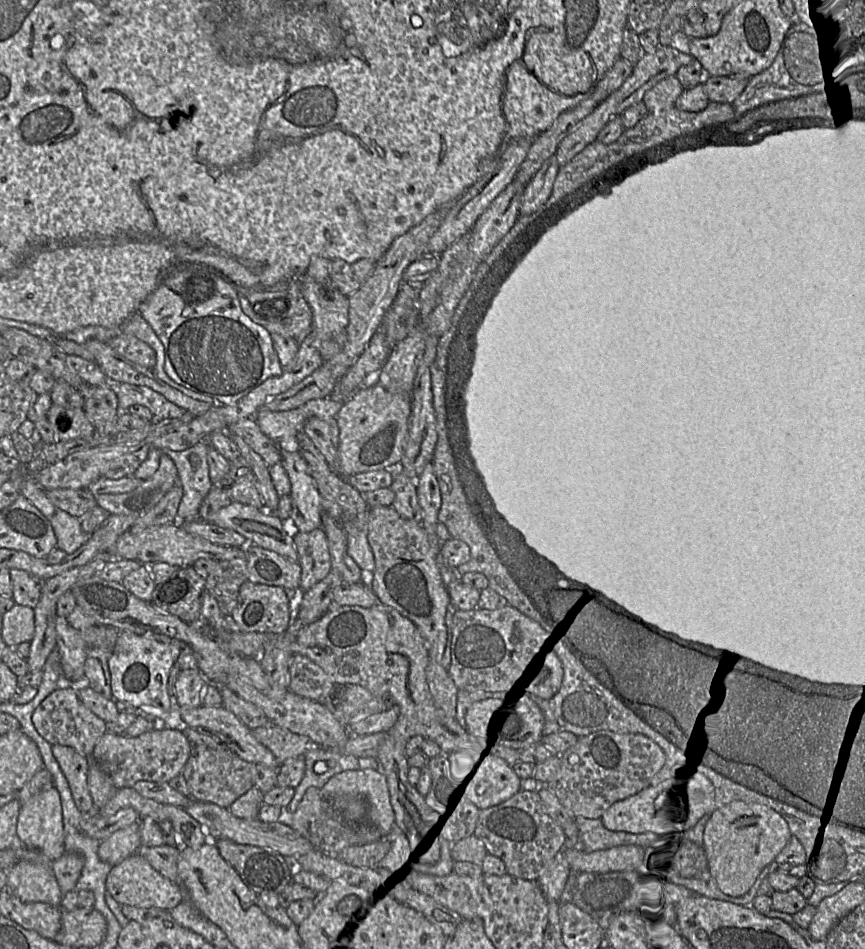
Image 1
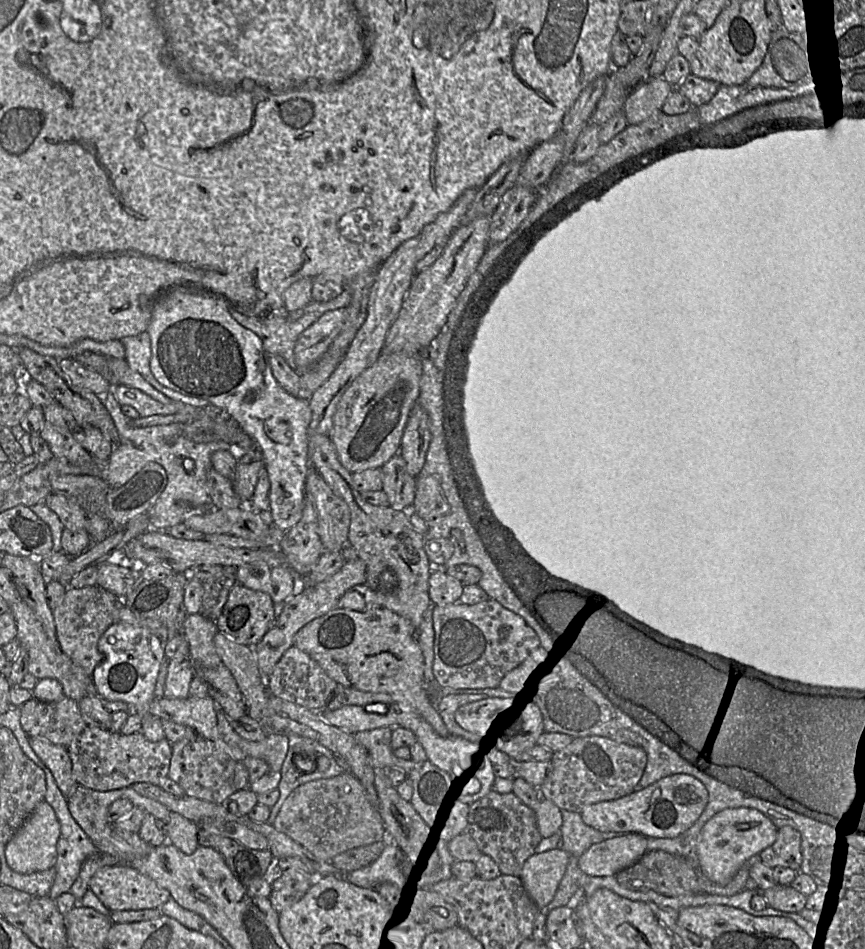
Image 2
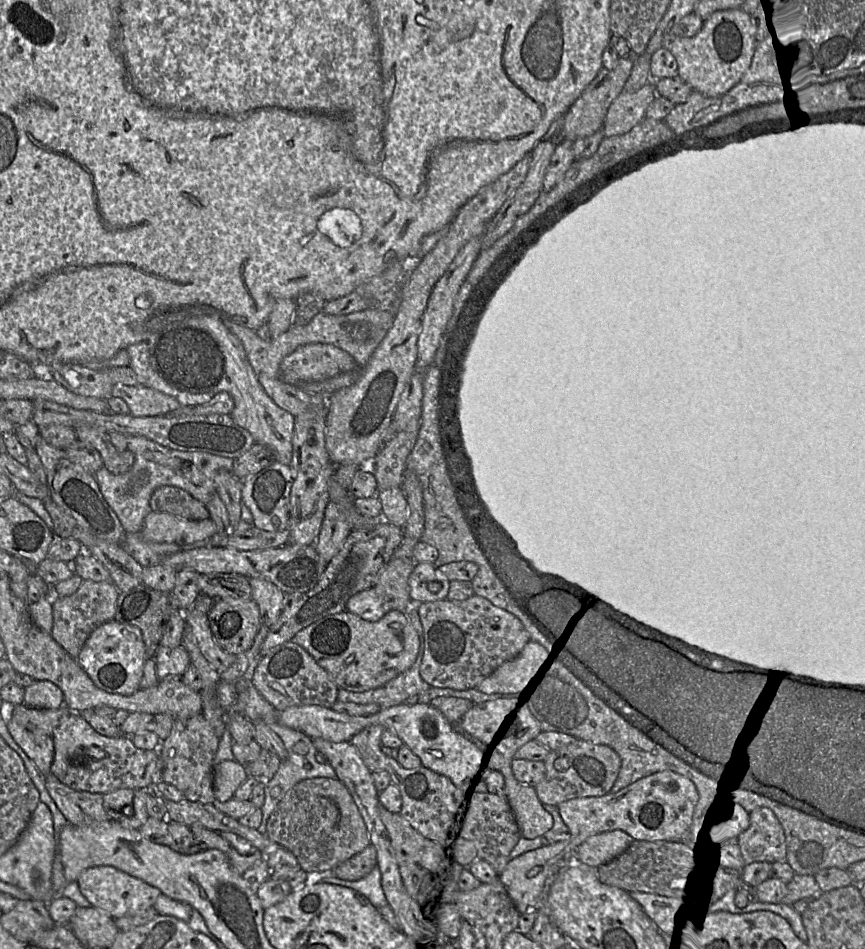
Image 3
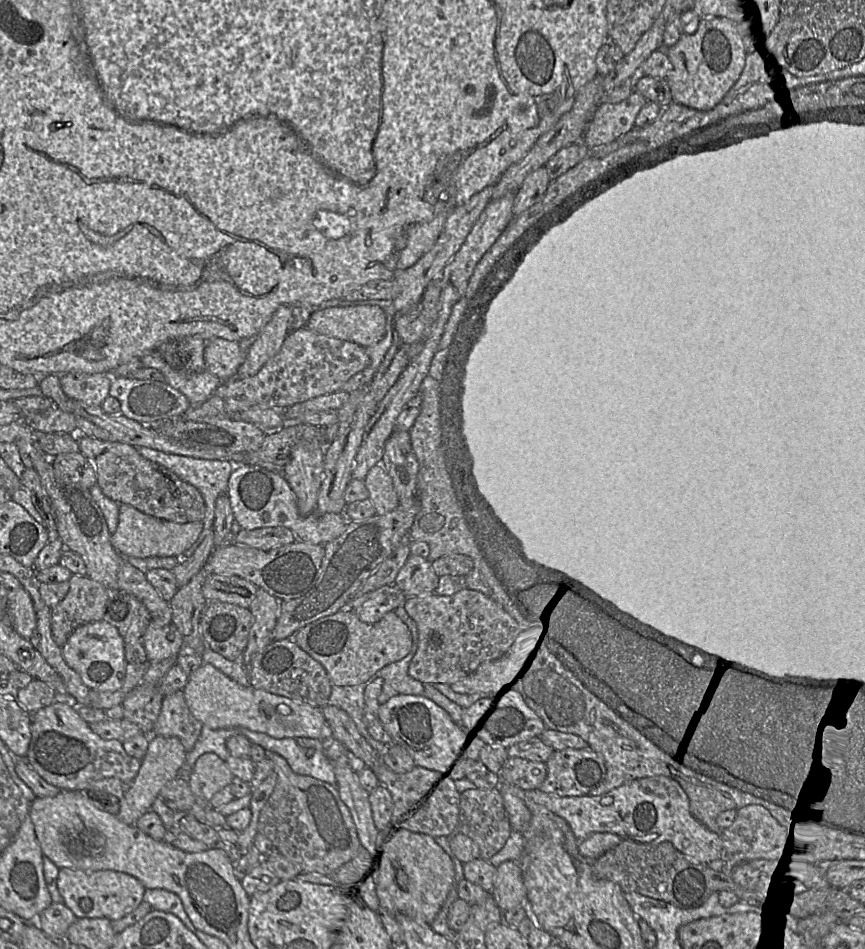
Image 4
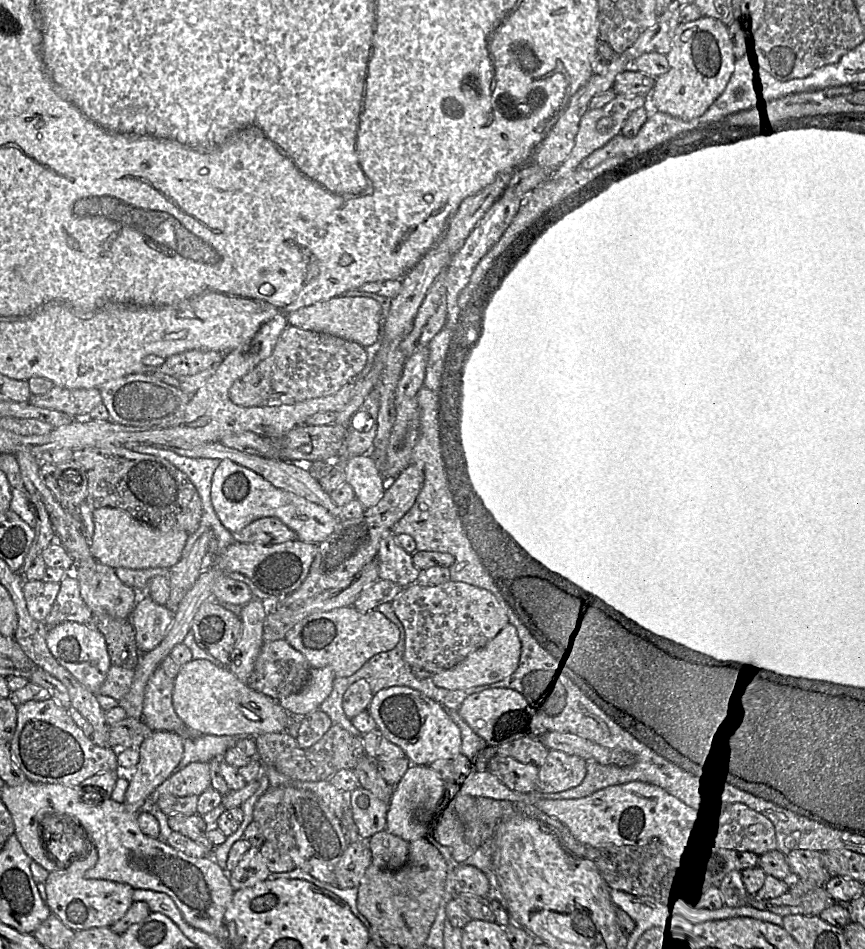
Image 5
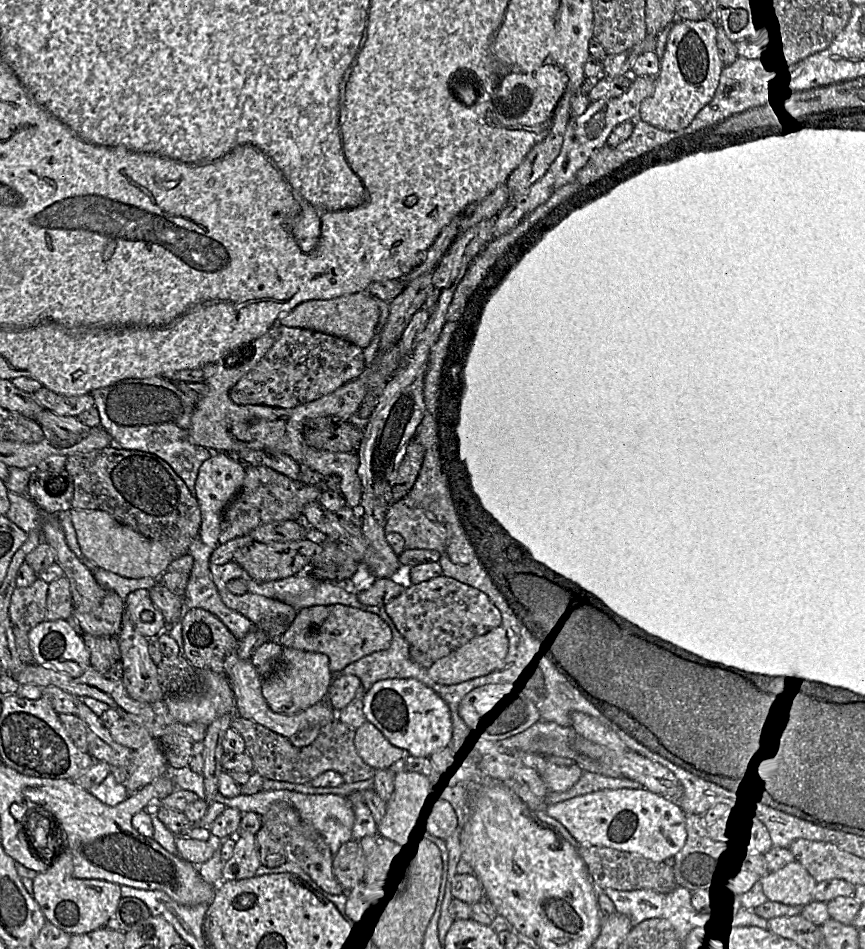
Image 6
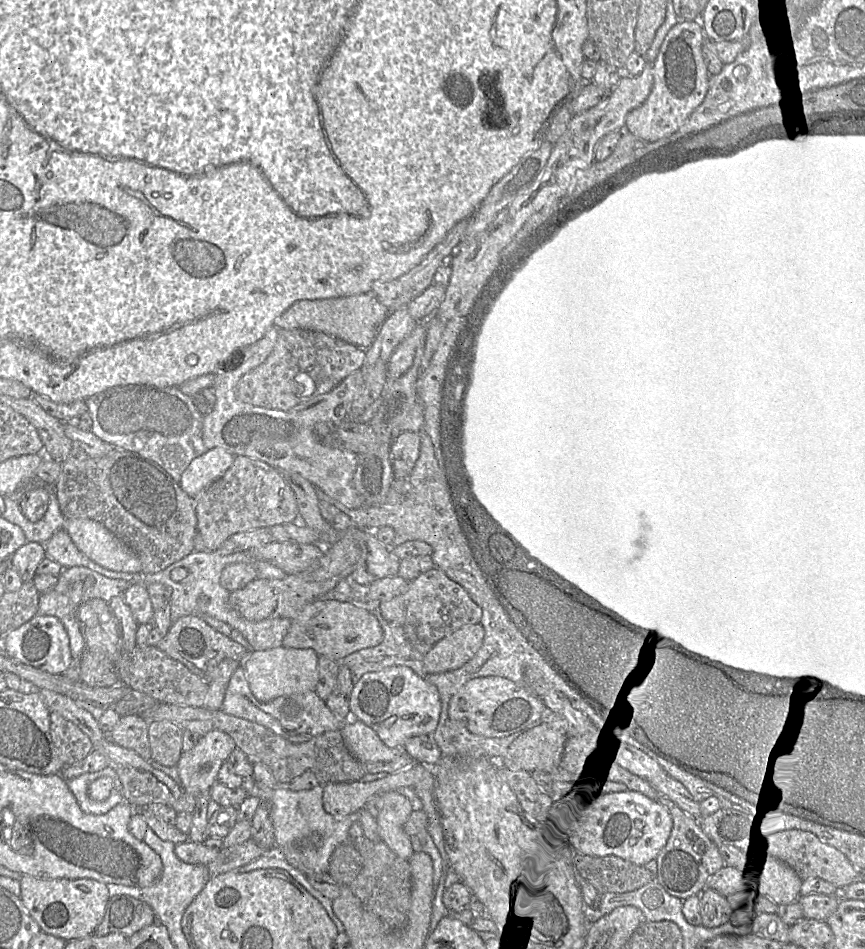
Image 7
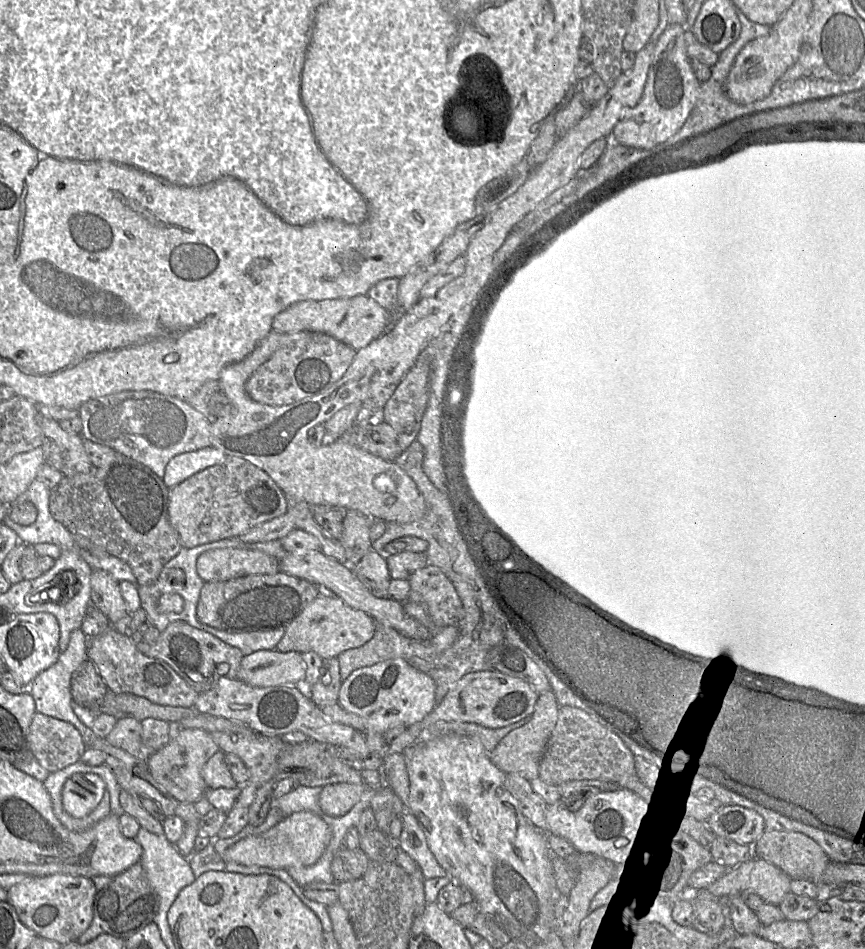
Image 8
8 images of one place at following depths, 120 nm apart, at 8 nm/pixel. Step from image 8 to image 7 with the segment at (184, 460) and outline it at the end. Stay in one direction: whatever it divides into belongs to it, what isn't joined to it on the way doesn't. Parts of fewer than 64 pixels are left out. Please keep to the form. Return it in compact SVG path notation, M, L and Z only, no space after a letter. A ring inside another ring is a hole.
M212 448L191 461L179 481L191 497L197 497L231 467L234 456L222 448Z

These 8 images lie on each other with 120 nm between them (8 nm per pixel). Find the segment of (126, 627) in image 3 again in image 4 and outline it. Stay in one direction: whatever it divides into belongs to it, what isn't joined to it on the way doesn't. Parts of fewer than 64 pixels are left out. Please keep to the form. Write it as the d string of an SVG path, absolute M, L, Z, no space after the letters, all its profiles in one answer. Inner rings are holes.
M96 621L77 628L61 647L66 663L91 690L117 692L123 685L126 666L124 640L118 629L106 621Z

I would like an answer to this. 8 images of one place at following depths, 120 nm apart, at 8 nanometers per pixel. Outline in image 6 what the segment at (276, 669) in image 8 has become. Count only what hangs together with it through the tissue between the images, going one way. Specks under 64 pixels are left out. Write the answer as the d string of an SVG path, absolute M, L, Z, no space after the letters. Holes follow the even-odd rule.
M284 648L281 667L262 680L262 694L274 712L282 714L299 713L328 695L332 676L329 658L326 654Z

